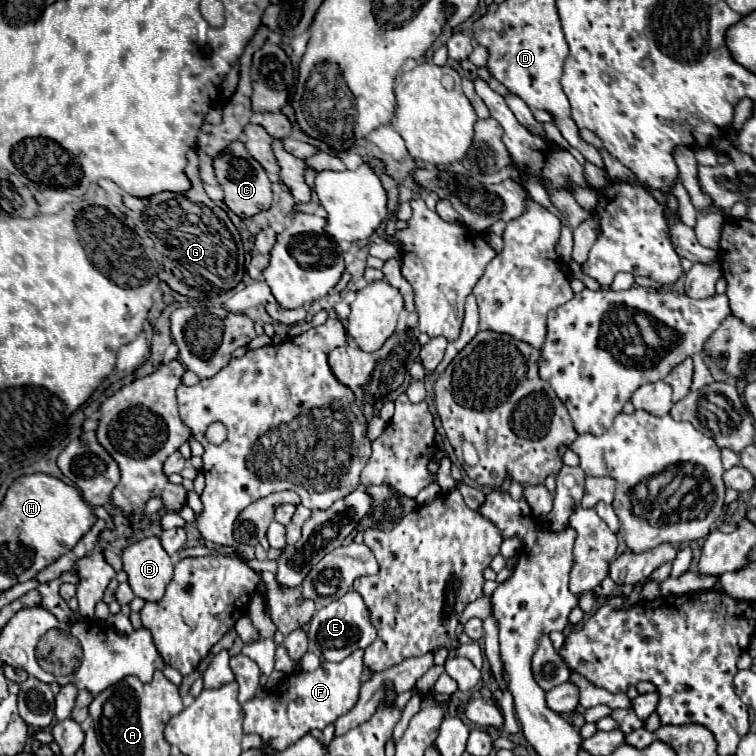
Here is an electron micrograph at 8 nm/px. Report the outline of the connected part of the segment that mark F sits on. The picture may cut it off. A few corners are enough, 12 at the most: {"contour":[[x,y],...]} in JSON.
{"contour":[[363,650],[243,704],[245,734],[283,752],[353,708]]}

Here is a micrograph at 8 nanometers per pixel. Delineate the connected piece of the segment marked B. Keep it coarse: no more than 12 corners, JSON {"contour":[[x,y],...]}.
{"contour":[[159,538],[127,546],[121,558],[135,596],[159,602],[173,562]]}

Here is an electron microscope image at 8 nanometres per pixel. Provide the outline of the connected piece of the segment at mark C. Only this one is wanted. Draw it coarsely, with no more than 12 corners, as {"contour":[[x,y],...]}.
{"contour":[[241,142],[213,162],[225,204],[251,218],[273,202],[263,166]]}

